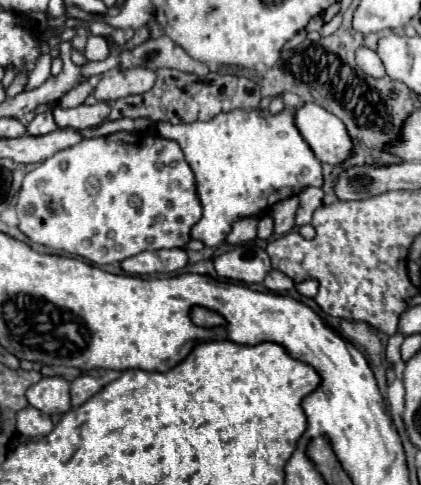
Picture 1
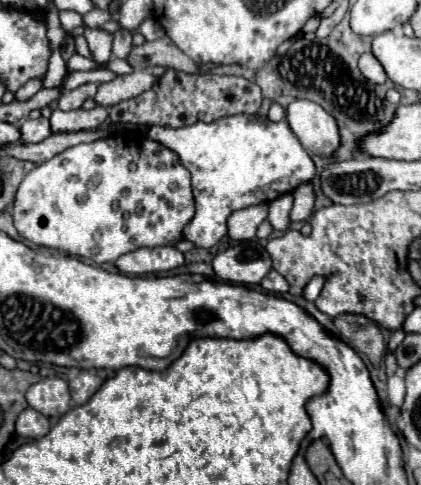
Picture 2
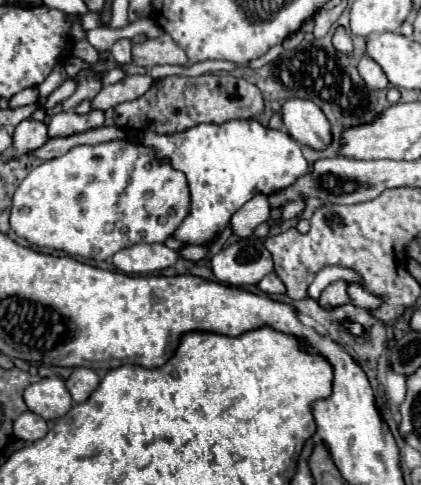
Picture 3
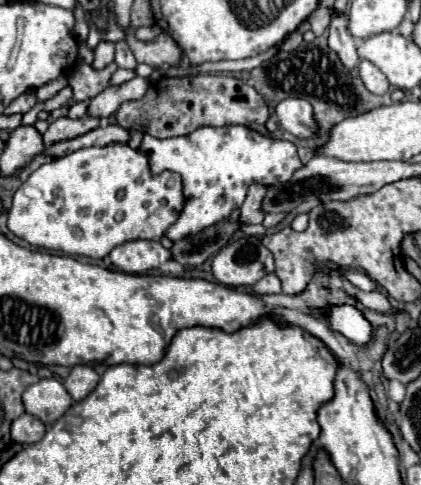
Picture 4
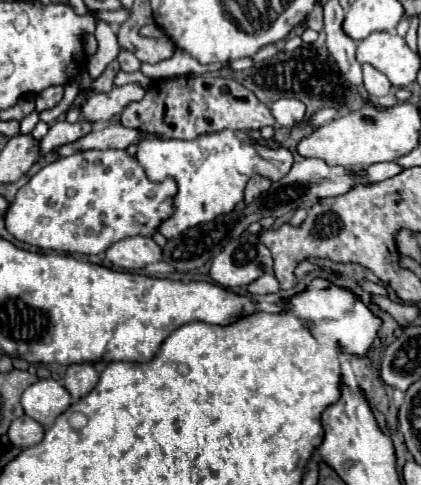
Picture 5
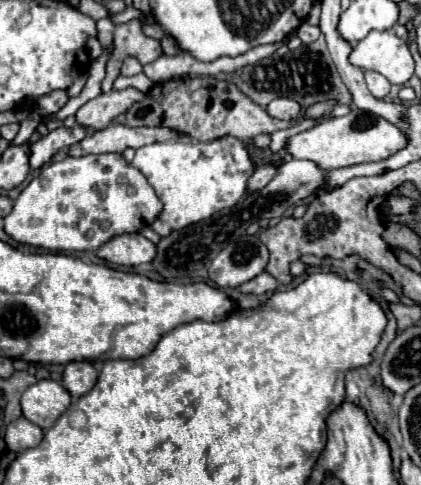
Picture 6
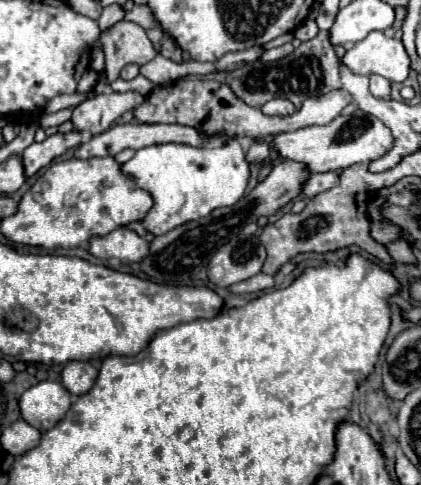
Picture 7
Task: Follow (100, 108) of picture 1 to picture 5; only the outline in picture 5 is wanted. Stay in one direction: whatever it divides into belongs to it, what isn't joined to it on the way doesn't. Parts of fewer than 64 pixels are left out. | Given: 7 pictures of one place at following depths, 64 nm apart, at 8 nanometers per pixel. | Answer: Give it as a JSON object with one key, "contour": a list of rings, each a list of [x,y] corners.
{"contour":[[[78,120],[76,124],[56,122],[54,126],[50,126],[48,134],[40,140],[40,156],[46,156],[48,152],[52,152],[52,150],[56,150],[68,142],[80,140],[90,130],[92,130],[92,124],[88,124],[86,120]]]}

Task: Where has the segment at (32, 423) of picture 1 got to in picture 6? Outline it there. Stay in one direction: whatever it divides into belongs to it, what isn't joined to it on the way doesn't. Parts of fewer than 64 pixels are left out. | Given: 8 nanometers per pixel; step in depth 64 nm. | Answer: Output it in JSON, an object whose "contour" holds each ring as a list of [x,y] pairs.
{"contour":[[[24,416],[20,420],[14,420],[8,428],[6,428],[6,436],[4,442],[8,446],[8,450],[12,452],[22,452],[28,448],[34,448],[36,444],[40,444],[44,432],[32,424],[30,420],[26,420]]]}

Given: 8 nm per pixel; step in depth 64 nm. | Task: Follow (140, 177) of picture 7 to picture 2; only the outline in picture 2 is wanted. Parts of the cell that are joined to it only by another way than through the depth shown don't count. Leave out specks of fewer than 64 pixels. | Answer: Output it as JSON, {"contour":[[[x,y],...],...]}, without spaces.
{"contour":[[[226,116],[216,122],[196,122],[194,126],[184,128],[156,128],[152,126],[146,134],[148,140],[160,142],[168,150],[176,152],[180,164],[192,174],[192,192],[196,202],[196,214],[184,228],[184,238],[190,240],[196,248],[212,248],[228,230],[226,220],[232,212],[258,202],[272,202],[274,198],[292,192],[302,182],[310,182],[316,174],[314,162],[308,152],[298,144],[296,136],[288,128],[286,120],[274,124],[264,116]]]}

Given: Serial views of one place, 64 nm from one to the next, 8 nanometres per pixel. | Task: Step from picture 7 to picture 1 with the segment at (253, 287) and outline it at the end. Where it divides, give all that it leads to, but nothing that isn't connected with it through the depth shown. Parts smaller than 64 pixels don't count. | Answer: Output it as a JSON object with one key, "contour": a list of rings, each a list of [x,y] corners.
{"contour":[[[272,270],[272,272],[264,278],[264,286],[266,286],[270,292],[278,292],[278,294],[282,294],[282,292],[292,290],[292,288],[294,288],[294,282],[292,282],[288,276],[284,276],[282,272]]]}

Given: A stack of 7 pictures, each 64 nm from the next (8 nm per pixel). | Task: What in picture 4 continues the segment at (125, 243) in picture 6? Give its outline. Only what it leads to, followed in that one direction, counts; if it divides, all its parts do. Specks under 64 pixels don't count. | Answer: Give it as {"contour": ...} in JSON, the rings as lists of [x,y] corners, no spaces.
{"contour":[[[130,240],[116,246],[110,254],[114,266],[128,274],[140,274],[158,268],[168,260],[168,250],[156,240]]]}

